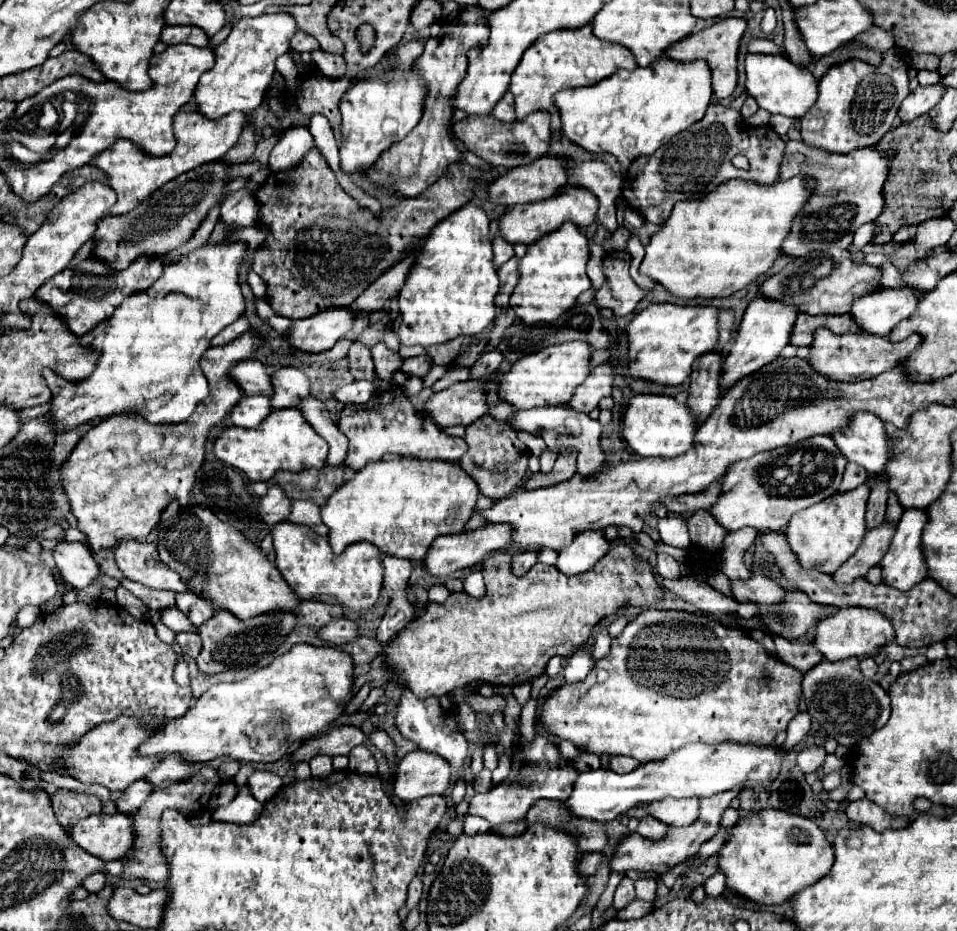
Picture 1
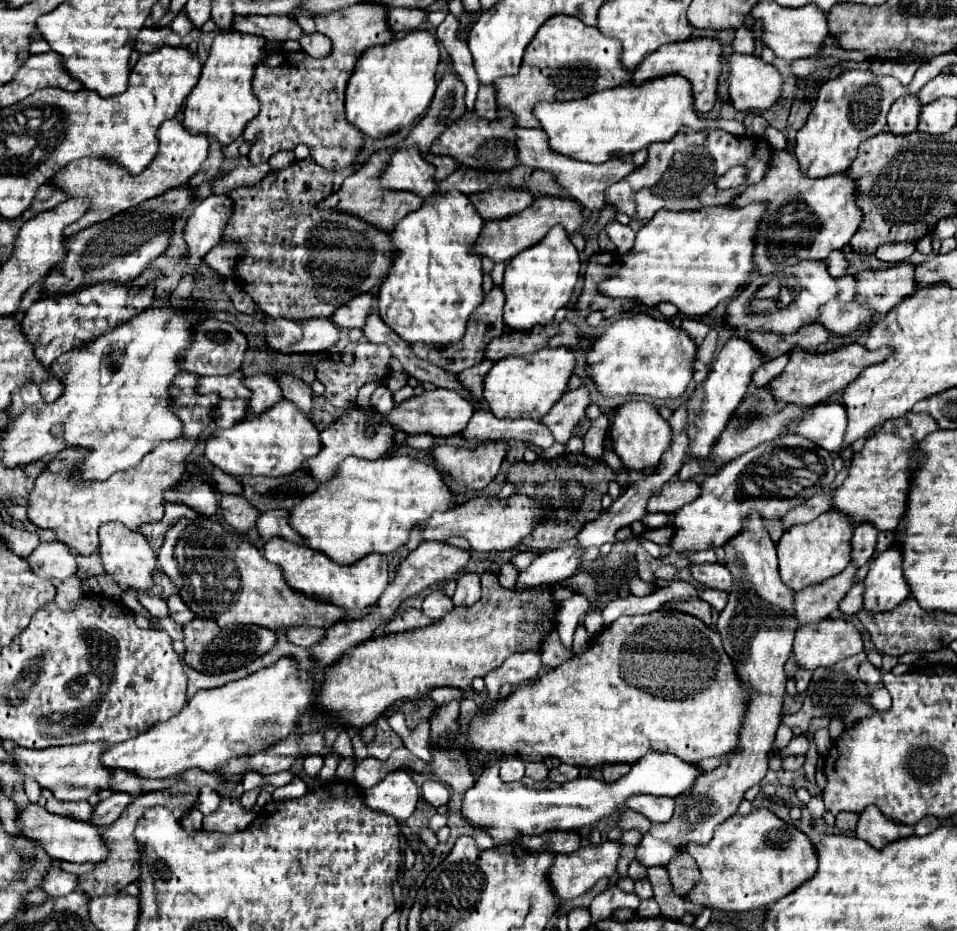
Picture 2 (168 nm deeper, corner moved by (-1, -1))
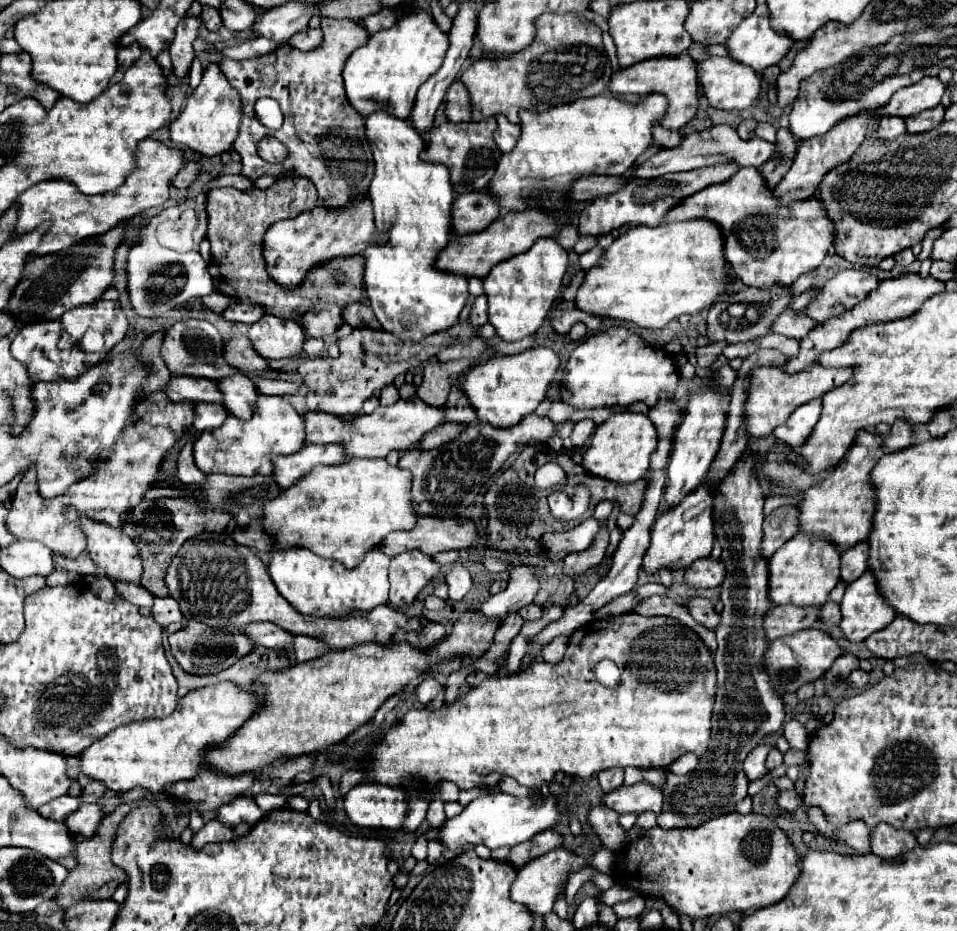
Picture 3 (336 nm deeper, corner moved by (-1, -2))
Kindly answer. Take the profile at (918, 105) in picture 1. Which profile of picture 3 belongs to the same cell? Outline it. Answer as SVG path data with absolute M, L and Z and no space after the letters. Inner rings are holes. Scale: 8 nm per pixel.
M882 118L880 120L880 128L878 128L878 140L880 142L890 142L898 136L902 136L904 130L904 120L902 118Z

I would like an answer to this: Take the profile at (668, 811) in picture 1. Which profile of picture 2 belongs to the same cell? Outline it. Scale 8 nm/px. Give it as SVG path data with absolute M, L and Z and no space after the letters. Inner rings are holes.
M642 795L642 797L632 797L626 803L626 807L642 813L652 823L666 823L666 821L670 821L670 817L674 813L674 799Z

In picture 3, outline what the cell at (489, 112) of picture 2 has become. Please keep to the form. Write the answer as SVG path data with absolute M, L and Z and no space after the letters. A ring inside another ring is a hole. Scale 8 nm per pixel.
M454 80L444 94L444 110L450 122L464 122L470 120L470 96L466 86L460 80Z

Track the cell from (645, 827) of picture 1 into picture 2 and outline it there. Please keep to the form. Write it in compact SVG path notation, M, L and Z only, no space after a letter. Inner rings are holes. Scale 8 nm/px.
M624 809L618 825L620 825L624 831L628 831L628 829L638 829L638 831L644 835L644 833L650 829L652 823L650 823L644 815L640 815L640 813L632 811L632 809Z

